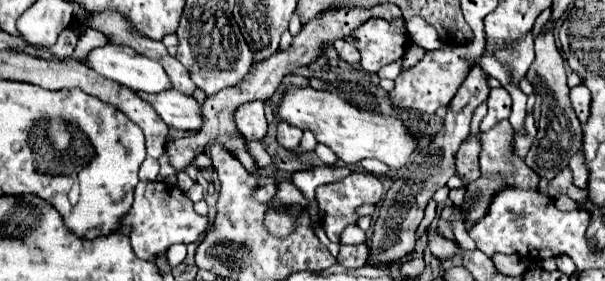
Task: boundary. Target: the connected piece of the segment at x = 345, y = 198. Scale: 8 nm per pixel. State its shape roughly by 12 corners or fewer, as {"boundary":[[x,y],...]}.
{"boundary":[[350,174],[316,190],[322,226],[340,242],[356,208],[378,204],[384,188],[372,174]]}

